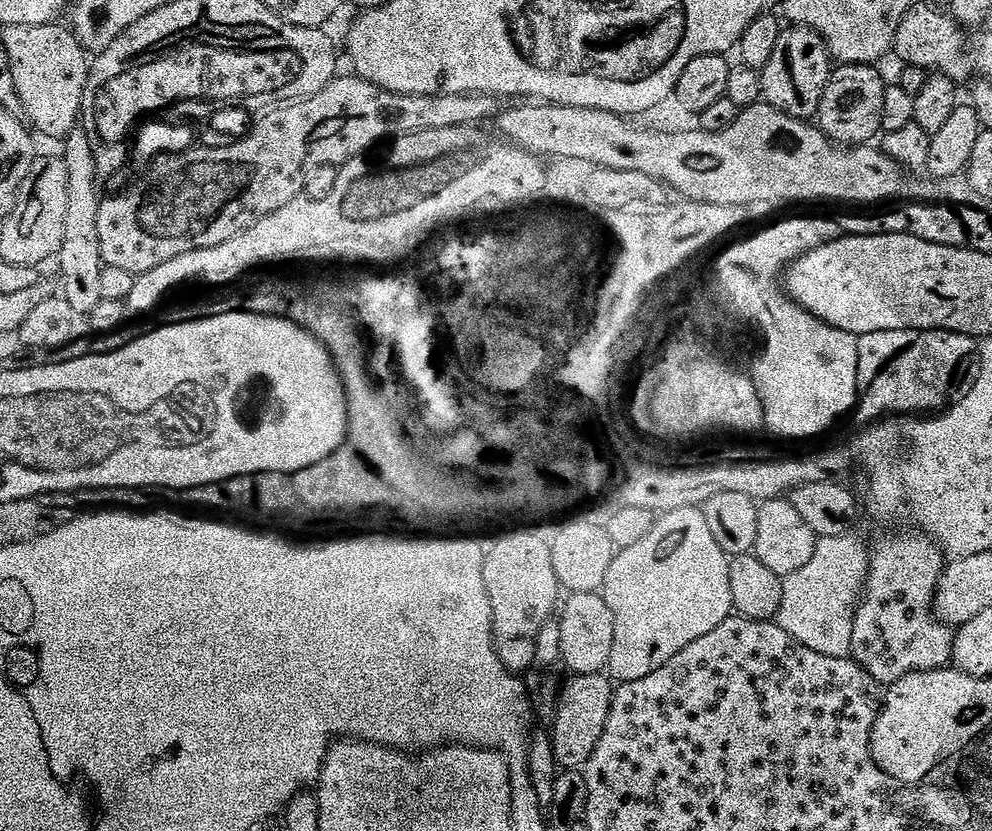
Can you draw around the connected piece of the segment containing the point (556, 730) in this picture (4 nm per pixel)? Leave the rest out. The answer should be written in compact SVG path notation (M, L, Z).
M598 672L573 675L568 679L563 681L560 695L556 697L556 714L550 721L550 733L559 767L564 770L580 770L594 754L606 730L614 684L607 675Z

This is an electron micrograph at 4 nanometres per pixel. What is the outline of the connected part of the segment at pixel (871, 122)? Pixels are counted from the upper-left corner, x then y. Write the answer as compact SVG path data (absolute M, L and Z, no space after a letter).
M841 64L828 77L828 85L820 103L818 127L832 143L864 146L881 135L882 98L886 80L880 77L880 70L870 64Z

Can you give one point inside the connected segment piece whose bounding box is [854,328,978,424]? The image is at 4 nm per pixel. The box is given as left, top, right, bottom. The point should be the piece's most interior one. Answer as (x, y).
(918, 380)

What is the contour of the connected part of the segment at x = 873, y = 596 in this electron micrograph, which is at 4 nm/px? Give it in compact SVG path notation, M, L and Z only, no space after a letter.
M919 530L892 532L871 553L868 562L868 581L859 604L856 606L854 630L852 631L852 655L877 685L887 686L895 680L906 678L911 672L929 672L943 668L952 658L953 629L940 623L934 615L936 587L944 573L945 553L931 536Z

